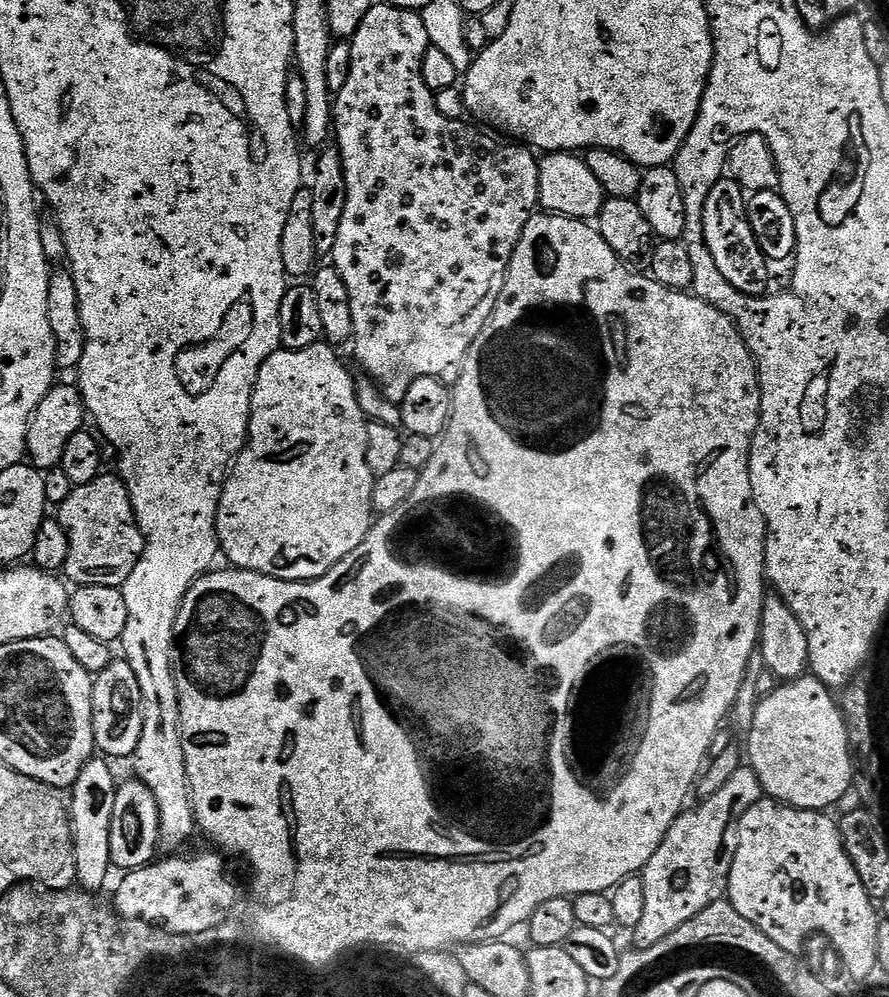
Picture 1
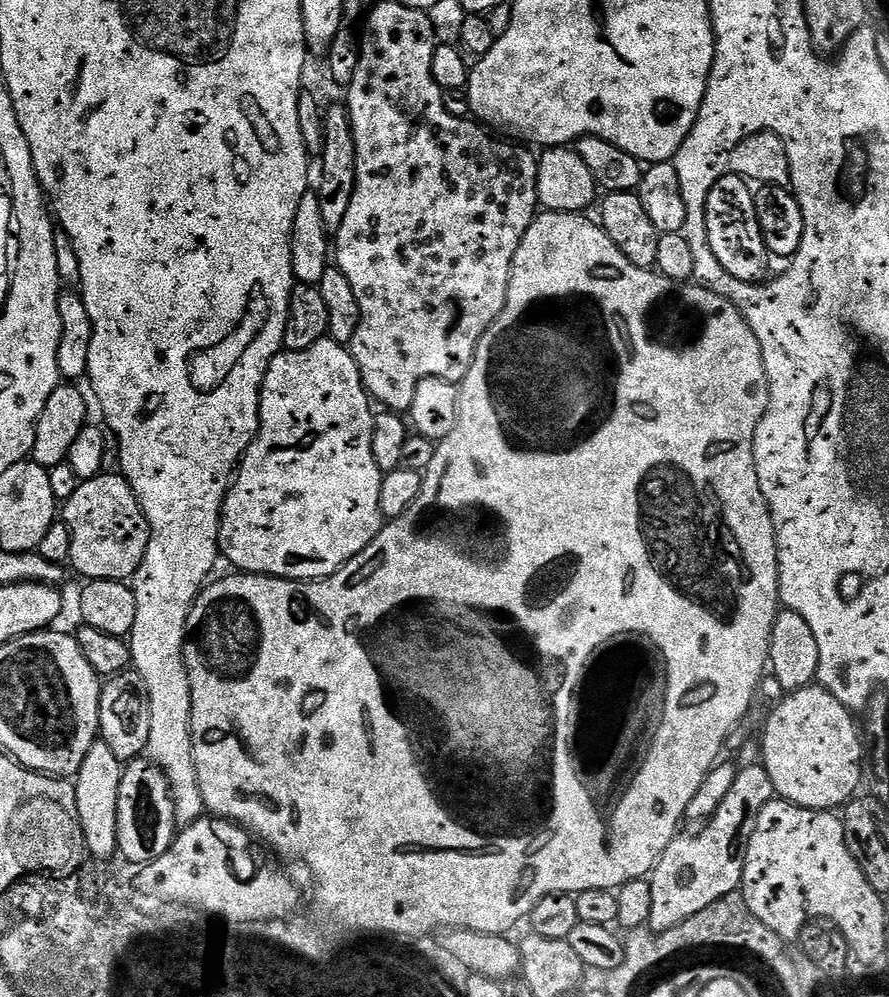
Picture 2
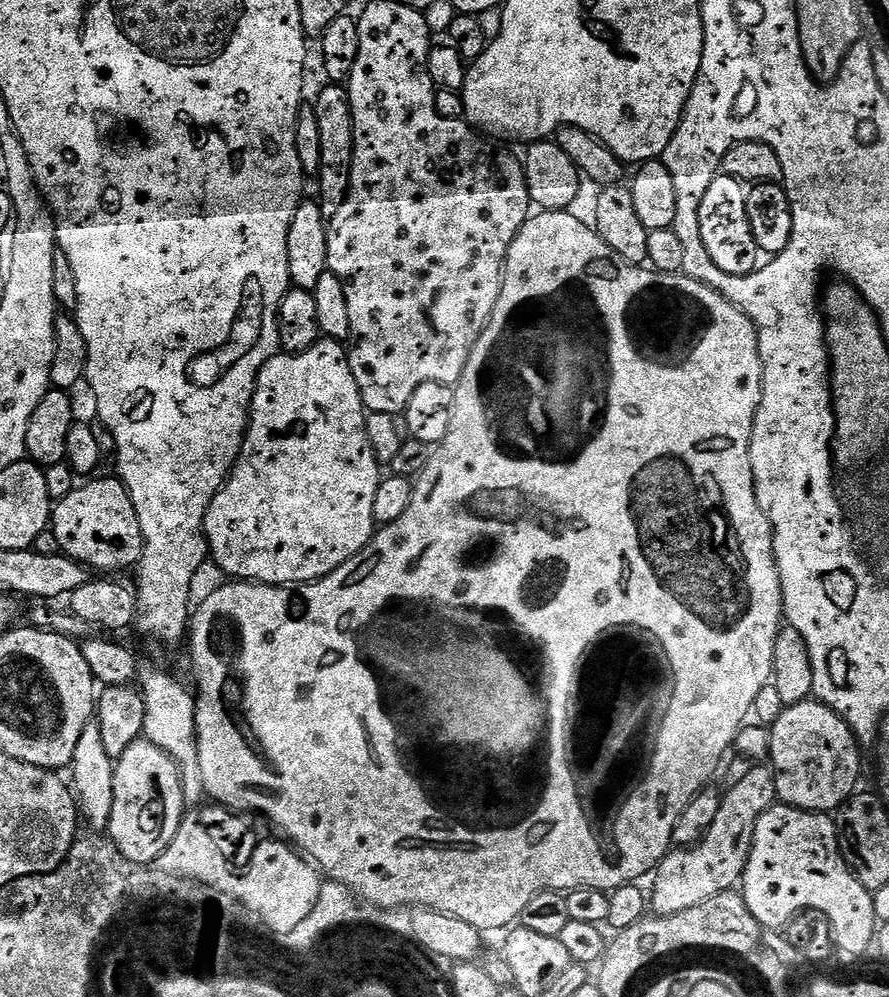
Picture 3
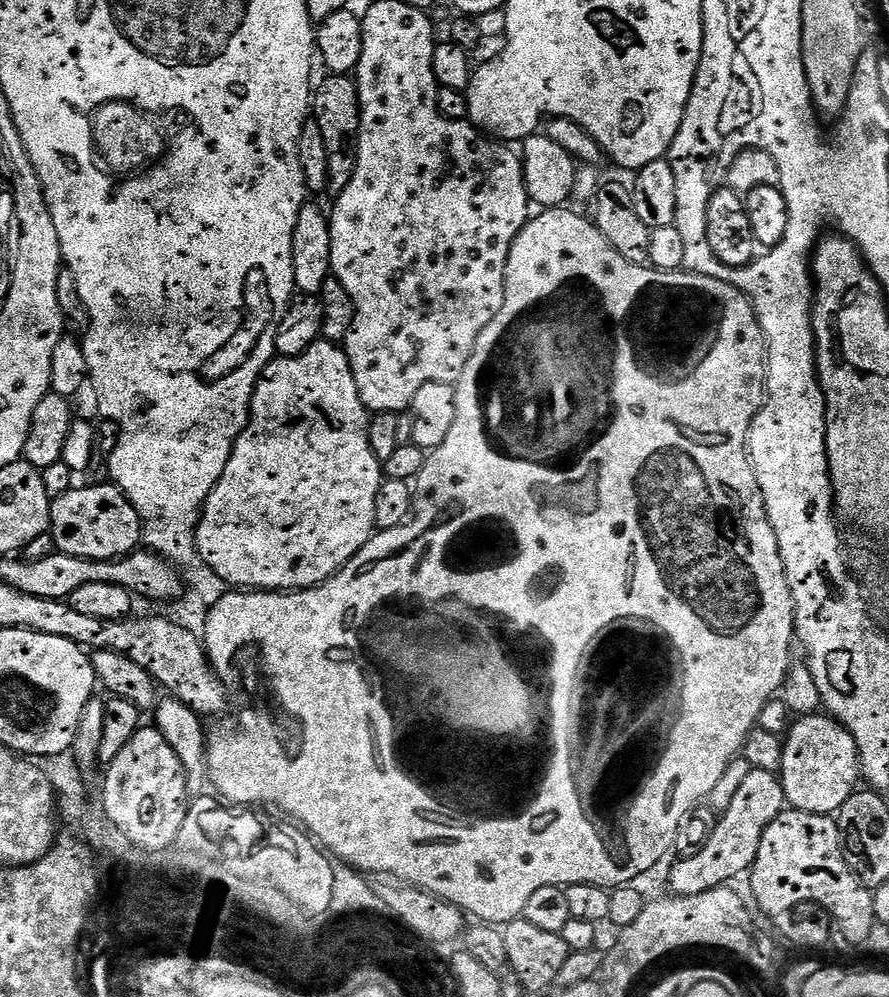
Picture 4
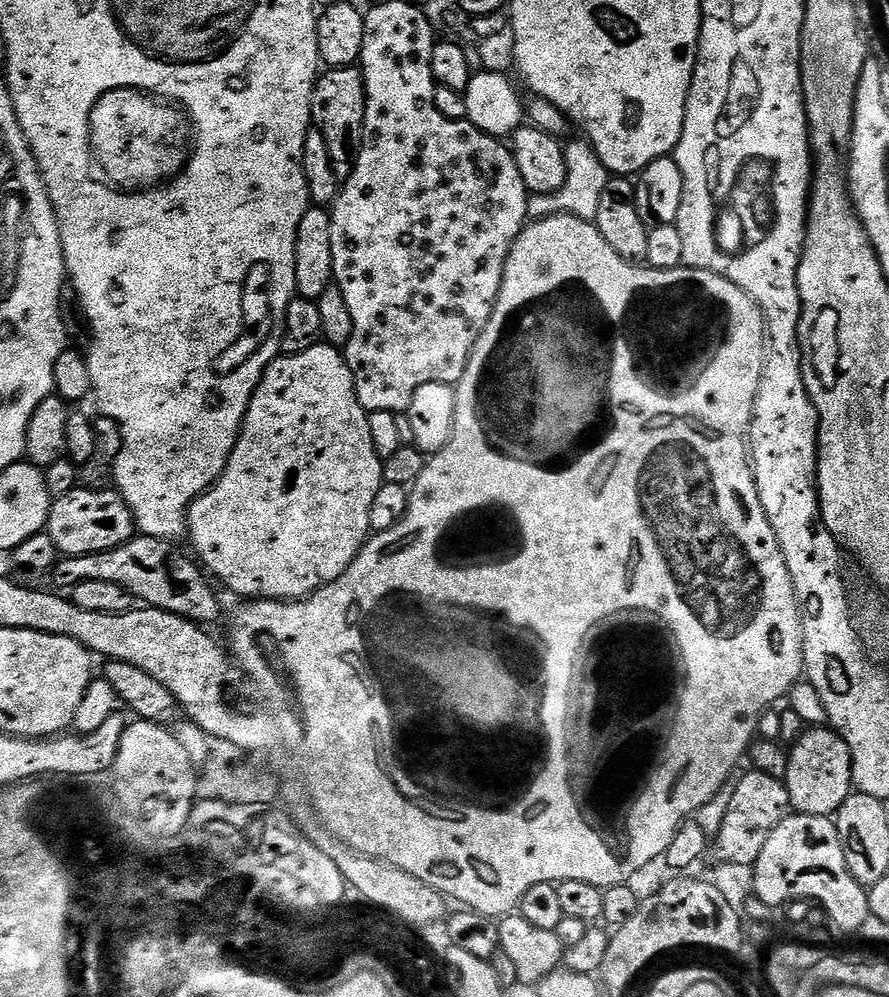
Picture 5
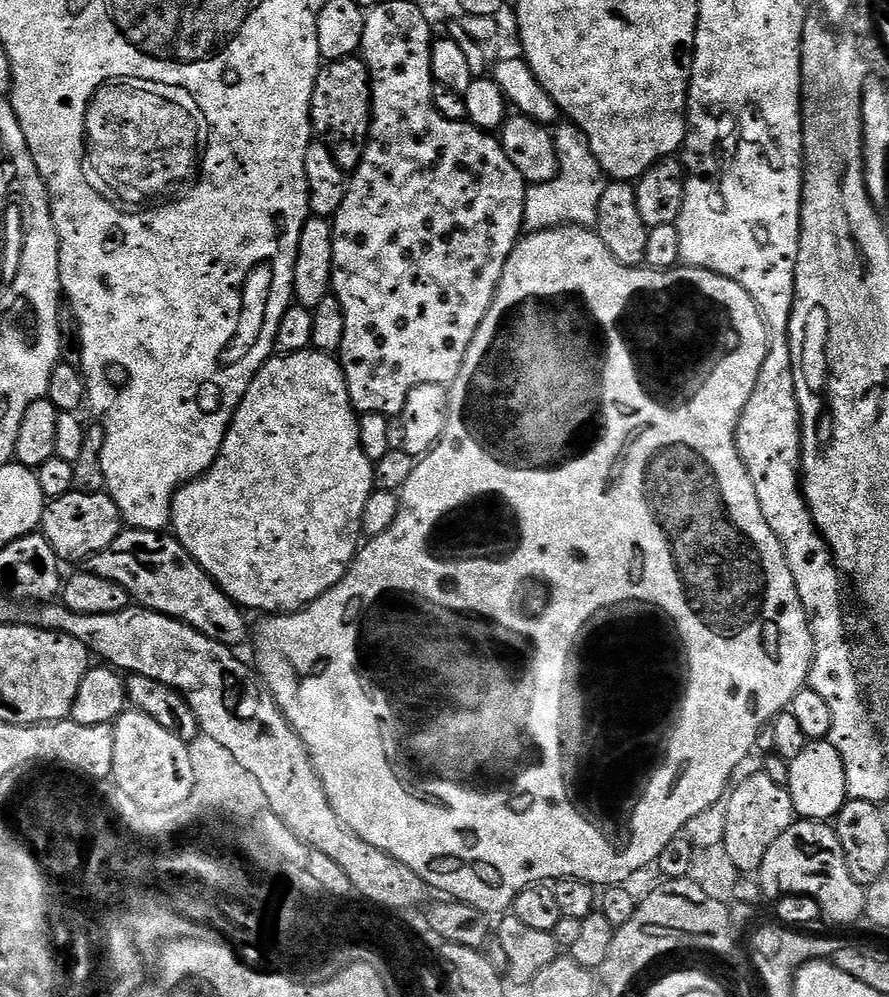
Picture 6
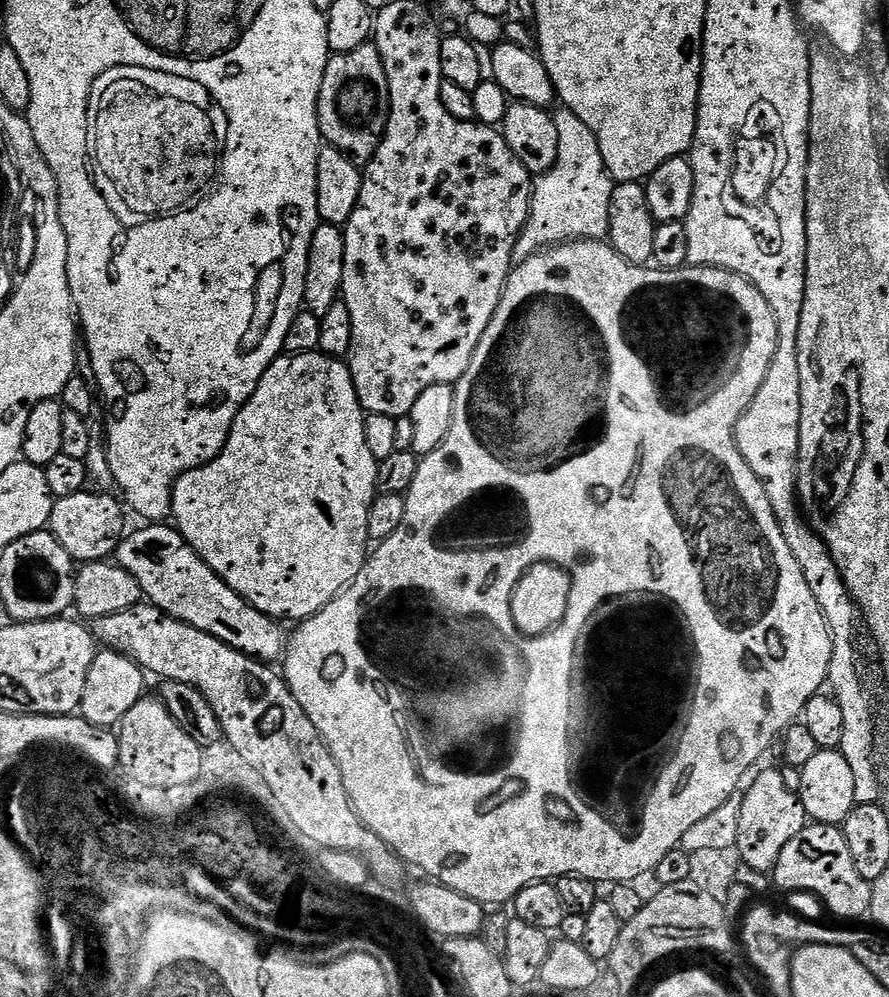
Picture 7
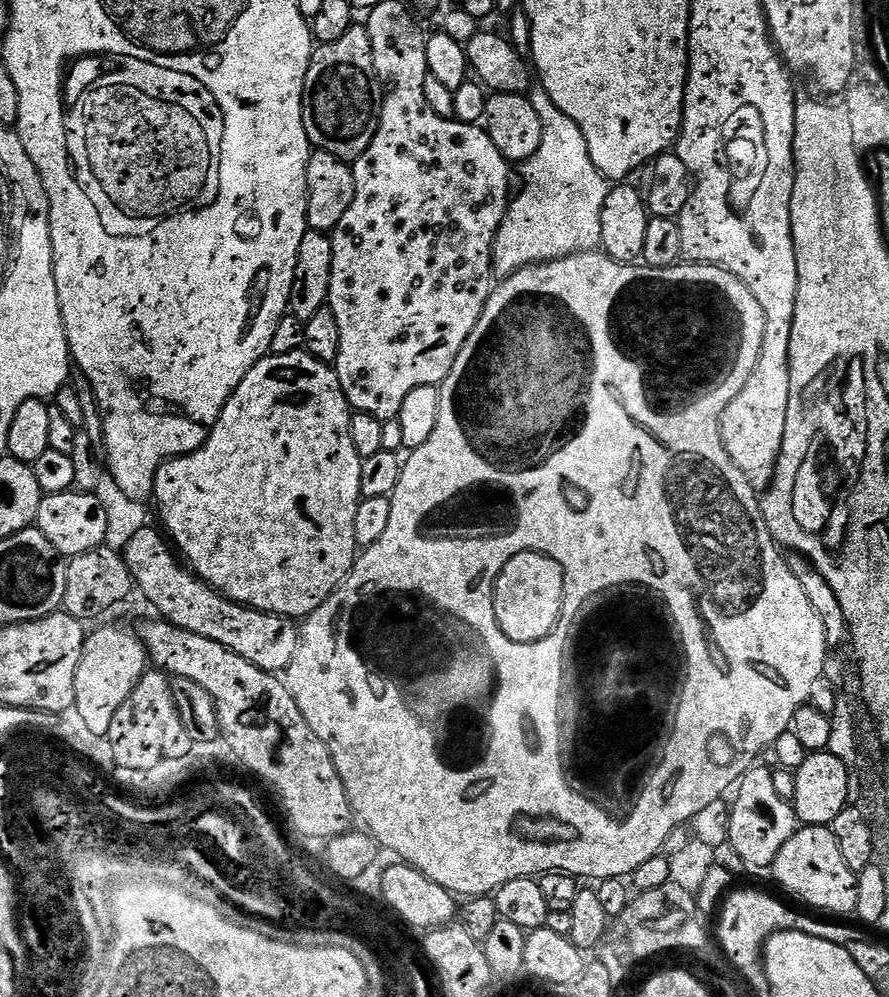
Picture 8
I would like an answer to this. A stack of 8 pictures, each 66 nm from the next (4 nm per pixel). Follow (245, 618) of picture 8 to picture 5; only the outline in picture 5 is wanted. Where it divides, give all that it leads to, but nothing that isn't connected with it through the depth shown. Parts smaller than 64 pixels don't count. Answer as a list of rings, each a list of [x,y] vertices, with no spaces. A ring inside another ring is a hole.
[[[136,534],[117,548],[61,559],[52,569],[50,580],[60,590],[77,588],[82,582],[114,582],[114,586],[125,588],[141,605],[173,612],[176,616],[208,626],[211,620],[220,616],[220,604],[208,585],[209,577],[191,555],[183,556],[176,548],[179,547],[167,540]]]

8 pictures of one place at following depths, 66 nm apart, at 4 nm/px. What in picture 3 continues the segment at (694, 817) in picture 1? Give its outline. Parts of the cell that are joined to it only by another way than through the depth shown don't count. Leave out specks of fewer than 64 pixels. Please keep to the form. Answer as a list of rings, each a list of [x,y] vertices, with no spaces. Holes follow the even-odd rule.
[[[755,766],[742,782],[727,789],[720,802],[718,818],[714,818],[714,826],[710,826],[703,840],[691,848],[669,851],[655,869],[656,881],[652,884],[652,892],[650,888],[651,911],[658,916],[673,916],[718,894],[733,891],[744,874],[752,849],[754,826],[760,815],[777,800],[776,777],[768,766]]]

